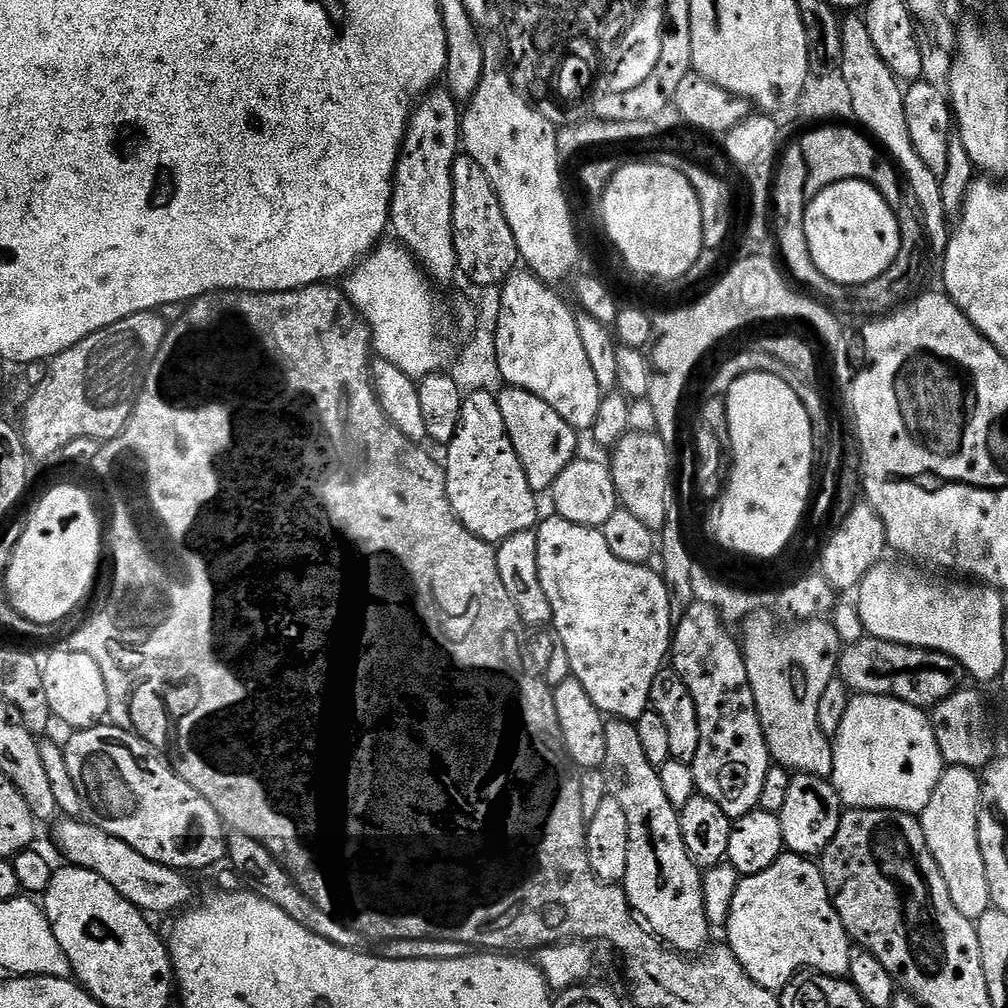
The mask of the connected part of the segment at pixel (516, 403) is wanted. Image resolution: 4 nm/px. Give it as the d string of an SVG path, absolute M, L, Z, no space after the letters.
M501 387L498 399L502 422L506 422L510 442L514 442L514 450L522 462L522 470L526 470L526 482L530 482L533 492L547 493L554 486L558 474L562 474L562 470L566 470L566 466L570 466L570 462L577 459L577 429L569 426L566 418L562 418L558 410L554 410L554 406L546 406L542 398L521 388Z

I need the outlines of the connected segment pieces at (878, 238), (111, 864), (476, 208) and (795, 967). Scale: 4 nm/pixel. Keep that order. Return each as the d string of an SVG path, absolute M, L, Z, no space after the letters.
M867 180L838 182L815 193L807 201L804 210L806 242L810 246L810 258L814 258L814 266L818 266L826 278L841 286L859 286L877 280L887 268L893 267L901 259L900 220L896 212L897 209L888 204L886 198L882 198L876 185L869 184Z
M60 818L55 821L54 827L56 829L53 830L52 836L56 839L61 854L68 859L65 861L69 865L97 872L99 876L106 878L106 882L110 882L110 886L114 886L114 890L118 890L118 894L122 894L122 898L126 898L135 908L140 909L145 914L153 914L152 912L172 912L171 914L176 914L189 903L187 900L192 896L192 888L188 885L188 880L184 877L187 875L183 871L167 868L165 864L154 862L150 858L138 854L138 850L134 850L134 846L130 846L113 836L106 835L98 826L92 825L91 828L90 825L83 824L84 822L80 818Z
M467 154L457 156L452 167L454 182L454 250L456 263L463 279L478 286L501 285L521 263L518 242L514 242L514 230L506 222L502 202L482 166Z
M785 851L774 866L762 870L762 874L743 877L730 908L727 932L727 947L736 955L746 974L771 992L779 993L808 969L837 978L849 975L853 941L832 905L819 863L807 856Z

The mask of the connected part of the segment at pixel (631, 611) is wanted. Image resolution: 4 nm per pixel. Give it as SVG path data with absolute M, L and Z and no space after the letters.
M555 514L549 516L549 520L547 518L541 519L535 529L538 538L538 578L542 582L542 590L546 590L546 598L550 598L552 624L554 629L556 628L557 634L560 635L559 647L566 650L572 667L571 675L578 682L582 682L582 686L586 686L586 694L590 694L590 702L594 702L594 706L598 706L598 710L604 713L605 717L634 722L638 718L642 718L644 712L649 711L652 703L654 678L659 674L660 669L665 667L670 656L674 617L670 606L668 585L665 584L663 575L657 569L655 572L652 566L622 562L616 557L614 550L610 550L610 546L606 546L606 538L601 529L578 526L574 522L564 520L561 516Z

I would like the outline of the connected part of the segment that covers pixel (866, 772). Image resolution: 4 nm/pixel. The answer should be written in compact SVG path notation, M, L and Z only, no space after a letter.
M853 695L846 706L842 726L838 726L838 734L831 745L830 779L838 790L841 805L848 810L881 808L887 812L918 814L926 810L926 802L930 802L930 794L934 794L934 786L938 786L938 778L942 778L946 767L938 750L938 738L934 738L929 713L923 708L895 700L892 696Z

